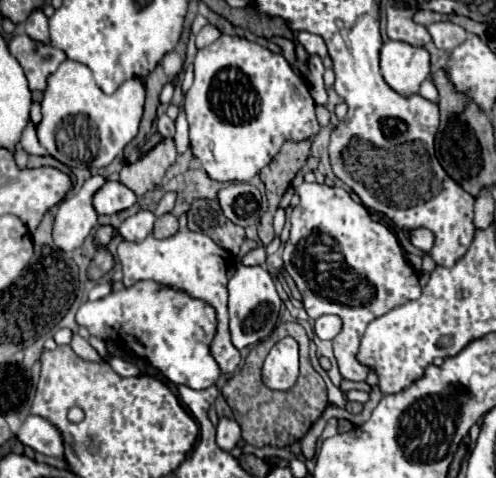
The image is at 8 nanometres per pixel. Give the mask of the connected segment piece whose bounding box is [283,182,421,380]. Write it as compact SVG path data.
M303 182L297 188L297 192L301 202L291 212L291 234L283 248L285 270L295 280L303 296L303 306L311 318L323 316L323 314L337 314L343 320L343 332L341 336L333 340L333 350L339 362L341 376L347 380L365 380L369 374L369 368L365 368L363 364L357 364L355 360L361 336L371 320L421 296L417 272L405 260L395 234L385 224L375 222L371 214L367 212L367 208L355 202L343 188L331 188L317 182L313 184Z

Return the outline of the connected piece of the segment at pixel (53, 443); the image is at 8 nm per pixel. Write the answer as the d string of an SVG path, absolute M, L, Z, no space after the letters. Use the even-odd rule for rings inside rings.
M29 416L21 430L17 432L17 438L25 444L31 446L35 452L41 452L45 456L53 456L59 460L65 460L65 444L63 444L63 434L59 432L57 426L53 426L49 420L41 416Z

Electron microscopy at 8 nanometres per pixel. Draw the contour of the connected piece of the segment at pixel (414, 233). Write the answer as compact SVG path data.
M415 228L411 230L411 244L423 252L429 252L433 248L433 234L427 228Z

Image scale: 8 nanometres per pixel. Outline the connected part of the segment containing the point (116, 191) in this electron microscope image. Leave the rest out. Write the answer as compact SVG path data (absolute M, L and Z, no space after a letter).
M107 180L95 194L93 194L93 208L97 214L115 214L135 204L137 196L133 190L123 186L121 182Z

